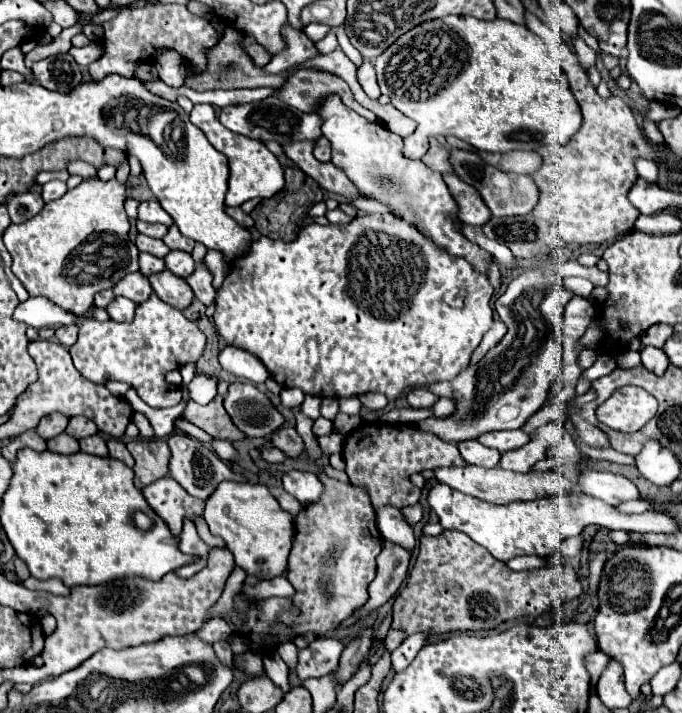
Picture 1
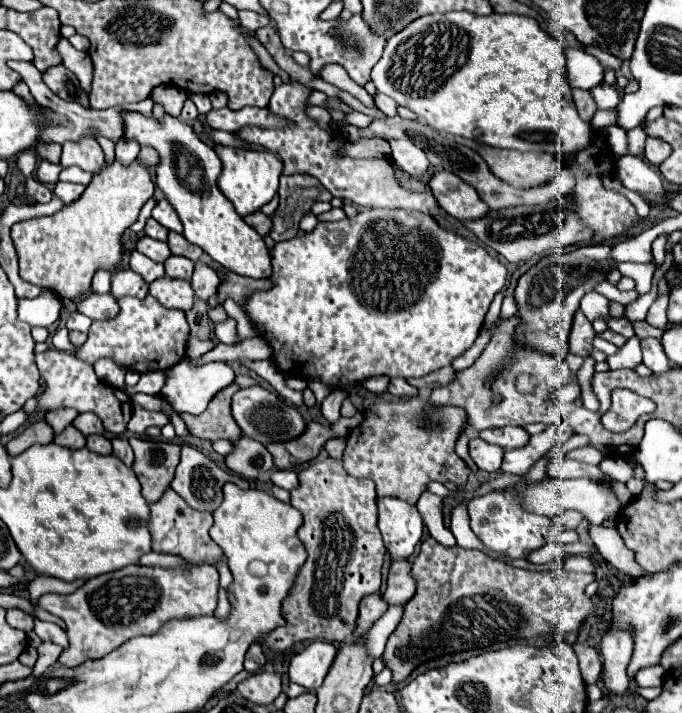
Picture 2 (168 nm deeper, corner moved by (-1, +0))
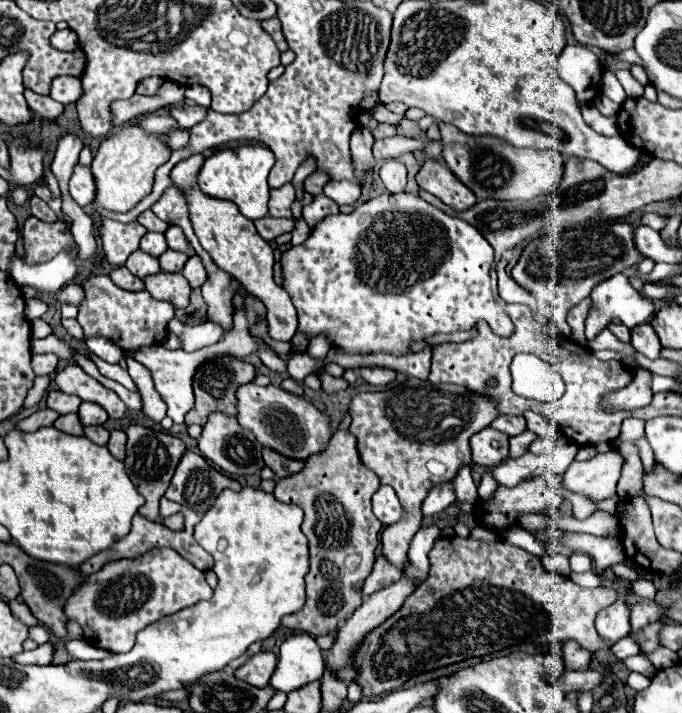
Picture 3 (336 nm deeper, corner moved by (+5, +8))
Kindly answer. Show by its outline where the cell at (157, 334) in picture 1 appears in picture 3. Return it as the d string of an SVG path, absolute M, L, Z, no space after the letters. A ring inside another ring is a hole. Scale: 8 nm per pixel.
M104 274L90 276L84 282L86 300L80 304L78 322L84 328L84 340L102 336L124 348L126 352L134 352L136 348L162 344L168 336L168 322L174 318L174 306L168 302L154 300L146 290L128 292L112 284L112 280Z

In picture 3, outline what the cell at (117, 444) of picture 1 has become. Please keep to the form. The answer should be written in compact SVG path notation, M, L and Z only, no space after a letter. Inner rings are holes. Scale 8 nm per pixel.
M112 430L108 440L108 450L116 460L124 460L124 446L126 446L126 434L122 430Z

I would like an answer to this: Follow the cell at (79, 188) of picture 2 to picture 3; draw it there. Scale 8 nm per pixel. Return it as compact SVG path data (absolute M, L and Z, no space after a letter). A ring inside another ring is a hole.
M76 166L76 172L70 178L70 196L80 204L86 206L88 202L92 202L92 196L96 192L94 180L92 180L92 172L90 168L84 166Z

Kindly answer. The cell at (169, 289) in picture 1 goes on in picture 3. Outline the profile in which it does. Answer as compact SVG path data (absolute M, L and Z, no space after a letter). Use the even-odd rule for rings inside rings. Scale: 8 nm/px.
M156 272L144 278L146 290L156 300L166 300L174 304L174 308L186 308L188 296L190 296L190 284L182 274L170 274L170 272Z

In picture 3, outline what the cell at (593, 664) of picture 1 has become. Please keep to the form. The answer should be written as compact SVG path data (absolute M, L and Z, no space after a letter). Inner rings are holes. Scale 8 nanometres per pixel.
M564 642L564 668L566 670L588 670L592 660L592 652L584 650L578 642Z

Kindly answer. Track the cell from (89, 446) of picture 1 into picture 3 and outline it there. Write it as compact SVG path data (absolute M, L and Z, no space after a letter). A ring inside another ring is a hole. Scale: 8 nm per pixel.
M86 426L86 428L84 428L84 436L86 436L88 440L92 440L94 444L104 446L104 444L108 442L108 438L110 438L110 432L108 432L106 428L102 428L102 426Z

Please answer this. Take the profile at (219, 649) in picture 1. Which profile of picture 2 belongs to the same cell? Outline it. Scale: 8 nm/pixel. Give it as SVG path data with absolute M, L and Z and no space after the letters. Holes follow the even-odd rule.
M222 587L219 588L218 598L219 598L219 602L214 615L220 619L227 618L231 610L231 605L228 600L227 590L225 588Z

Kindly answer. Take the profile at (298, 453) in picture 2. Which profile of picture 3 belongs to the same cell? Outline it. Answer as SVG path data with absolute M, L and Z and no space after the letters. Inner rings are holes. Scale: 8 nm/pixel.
M264 448L262 450L262 456L264 456L264 462L268 468L274 470L274 474L278 478L284 478L284 476L290 476L290 474L296 474L304 468L304 460L294 460L294 458L288 458L272 448Z

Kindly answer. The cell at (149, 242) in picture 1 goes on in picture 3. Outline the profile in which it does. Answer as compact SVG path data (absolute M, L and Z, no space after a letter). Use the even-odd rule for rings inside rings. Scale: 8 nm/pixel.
M148 232L148 234L142 238L142 242L140 242L140 250L144 250L144 252L146 252L146 254L150 254L150 256L160 256L162 252L166 252L166 250L168 250L164 234Z

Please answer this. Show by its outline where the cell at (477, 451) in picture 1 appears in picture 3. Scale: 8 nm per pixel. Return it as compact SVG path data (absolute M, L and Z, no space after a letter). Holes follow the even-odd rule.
M484 428L470 438L470 450L474 464L494 468L508 456L508 436L492 428Z

